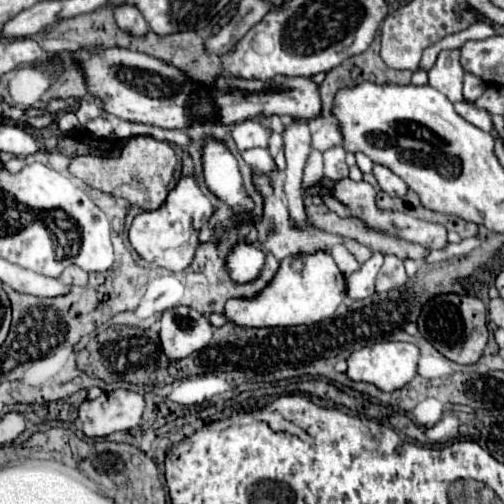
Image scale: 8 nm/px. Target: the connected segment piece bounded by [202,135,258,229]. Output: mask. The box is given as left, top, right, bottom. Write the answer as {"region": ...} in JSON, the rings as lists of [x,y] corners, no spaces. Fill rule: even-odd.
{"region":[[[206,135],[204,137],[204,147],[202,147],[202,169],[204,169],[204,183],[208,187],[208,191],[220,199],[222,203],[226,203],[234,215],[234,227],[248,227],[254,229],[256,227],[256,219],[254,219],[254,199],[246,193],[244,189],[244,181],[242,181],[242,173],[238,167],[238,159],[232,155],[232,151],[228,149],[226,141],[216,139]]]}

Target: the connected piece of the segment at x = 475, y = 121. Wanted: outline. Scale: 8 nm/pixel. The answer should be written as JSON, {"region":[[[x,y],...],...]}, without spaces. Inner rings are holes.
{"region":[[[468,101],[456,103],[454,109],[456,109],[456,113],[458,113],[462,119],[466,119],[466,121],[472,123],[472,125],[476,125],[478,129],[482,129],[482,131],[486,131],[486,133],[492,131],[492,117],[490,117],[490,113],[488,113],[486,109],[480,109],[480,107],[476,107],[476,105],[468,103]]]}

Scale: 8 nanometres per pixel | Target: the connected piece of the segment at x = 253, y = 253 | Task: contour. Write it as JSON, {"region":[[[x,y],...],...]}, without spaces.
{"region":[[[238,239],[232,251],[224,257],[226,271],[234,285],[252,283],[254,279],[258,279],[264,269],[264,261],[266,255],[264,249],[260,247],[260,241],[244,241],[244,239]]]}

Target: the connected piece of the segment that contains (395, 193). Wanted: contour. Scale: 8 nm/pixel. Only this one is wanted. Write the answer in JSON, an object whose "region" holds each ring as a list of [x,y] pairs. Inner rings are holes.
{"region":[[[374,165],[374,177],[378,181],[380,191],[388,193],[390,197],[402,197],[408,191],[406,183],[398,175],[394,175],[390,169],[382,167],[382,165]]]}

